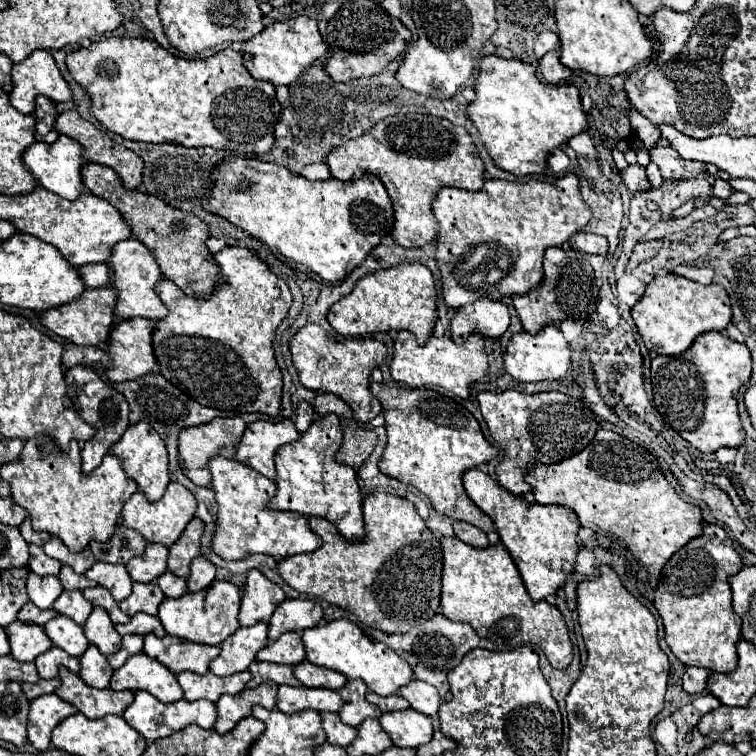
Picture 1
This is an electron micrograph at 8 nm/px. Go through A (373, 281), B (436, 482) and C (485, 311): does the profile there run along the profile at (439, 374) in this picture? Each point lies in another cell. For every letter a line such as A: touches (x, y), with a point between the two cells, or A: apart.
A: touches (414, 336)
B: touches (414, 387)
C: touches (466, 337)

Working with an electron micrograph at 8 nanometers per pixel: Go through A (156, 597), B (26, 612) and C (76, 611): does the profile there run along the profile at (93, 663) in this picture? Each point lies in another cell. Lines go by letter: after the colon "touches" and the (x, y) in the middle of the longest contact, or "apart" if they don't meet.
A: apart
B: apart
C: apart

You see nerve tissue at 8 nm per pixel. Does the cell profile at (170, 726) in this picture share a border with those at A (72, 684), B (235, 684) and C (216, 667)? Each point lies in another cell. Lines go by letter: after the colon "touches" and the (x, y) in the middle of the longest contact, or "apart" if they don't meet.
A: touches (129, 704)
B: touches (198, 699)
C: apart

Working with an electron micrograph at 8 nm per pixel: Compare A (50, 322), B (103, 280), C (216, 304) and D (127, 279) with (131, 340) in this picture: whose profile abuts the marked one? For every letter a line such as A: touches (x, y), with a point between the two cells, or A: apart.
A: touches (109, 333)
B: apart
C: touches (151, 347)
D: touches (134, 317)

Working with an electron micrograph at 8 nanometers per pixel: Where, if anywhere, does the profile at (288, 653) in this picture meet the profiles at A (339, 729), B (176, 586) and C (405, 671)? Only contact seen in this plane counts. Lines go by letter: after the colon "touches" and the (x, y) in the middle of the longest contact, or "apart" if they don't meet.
A: apart
B: apart
C: touches (303, 645)

